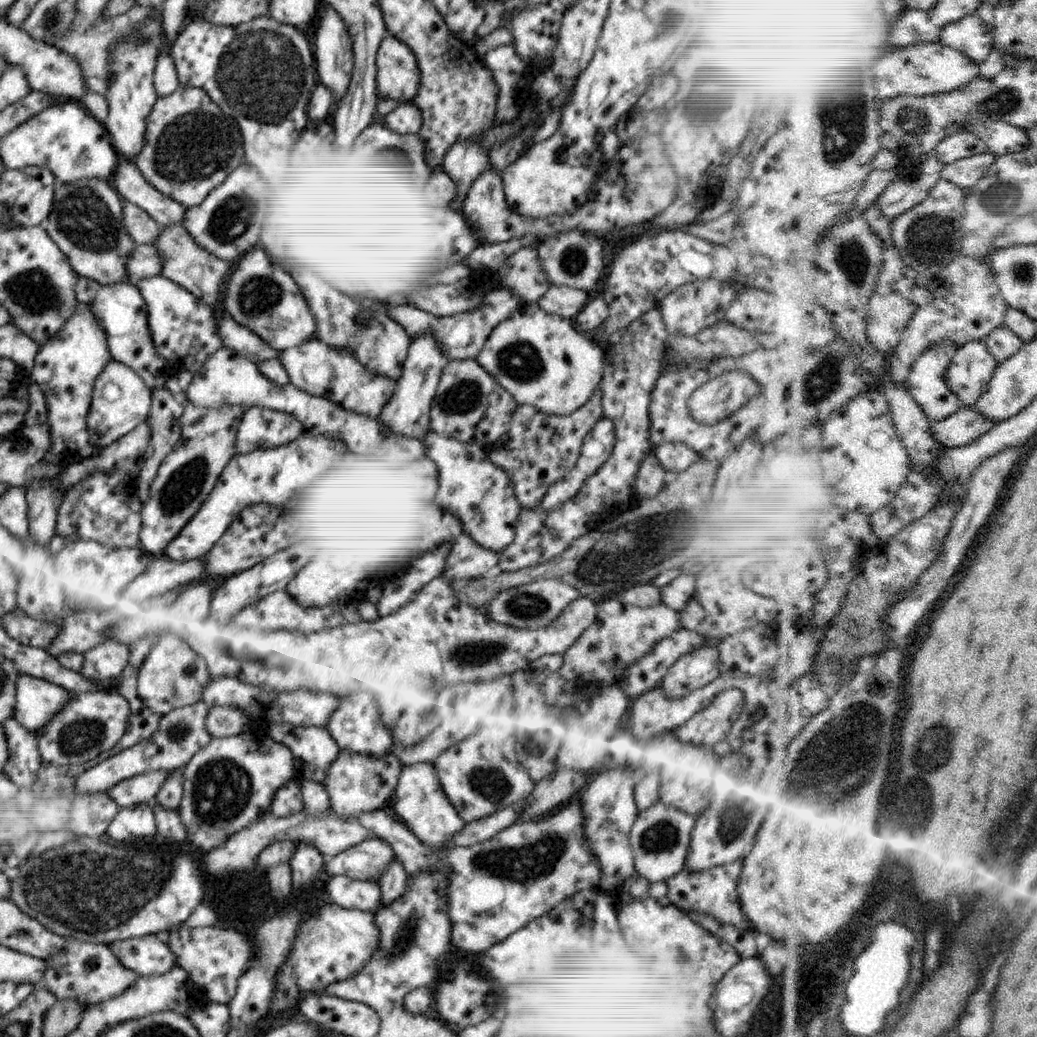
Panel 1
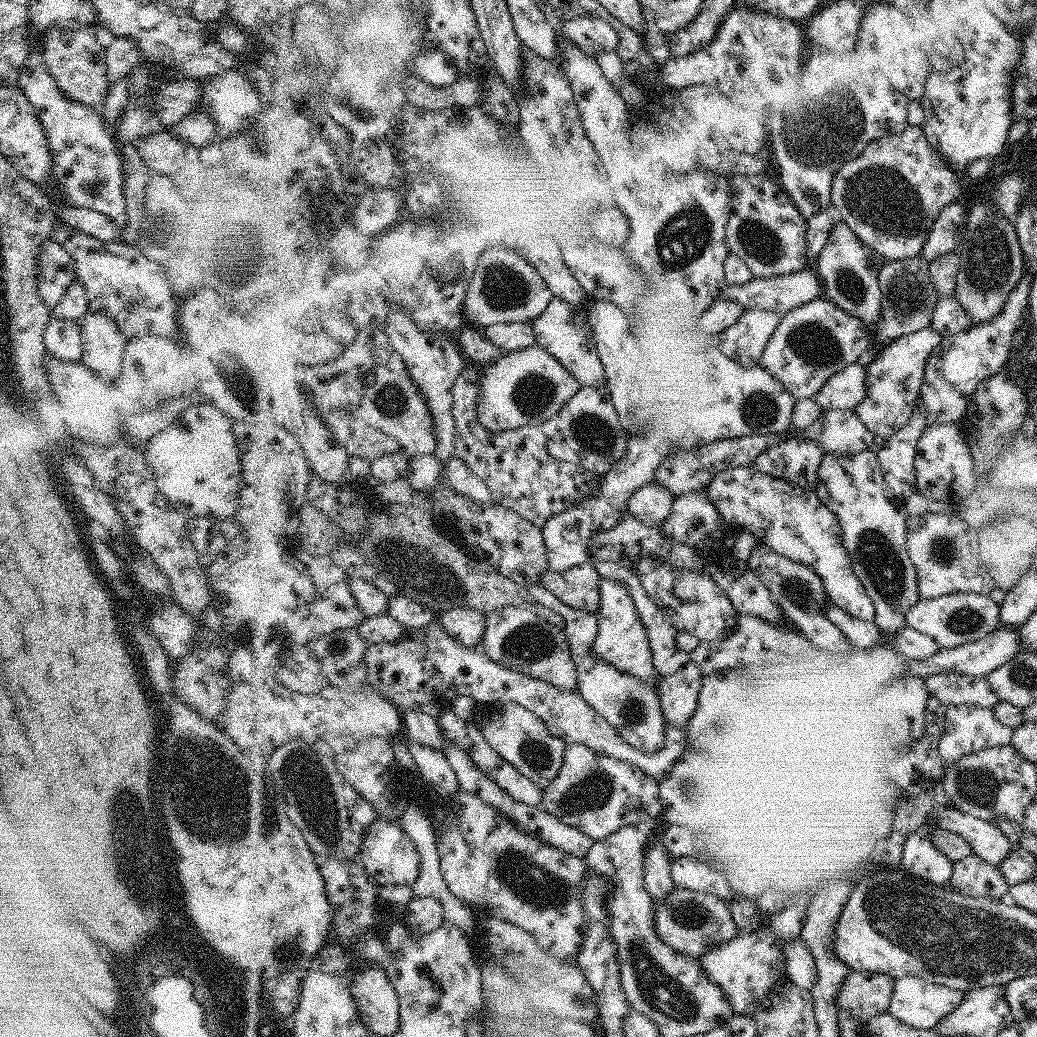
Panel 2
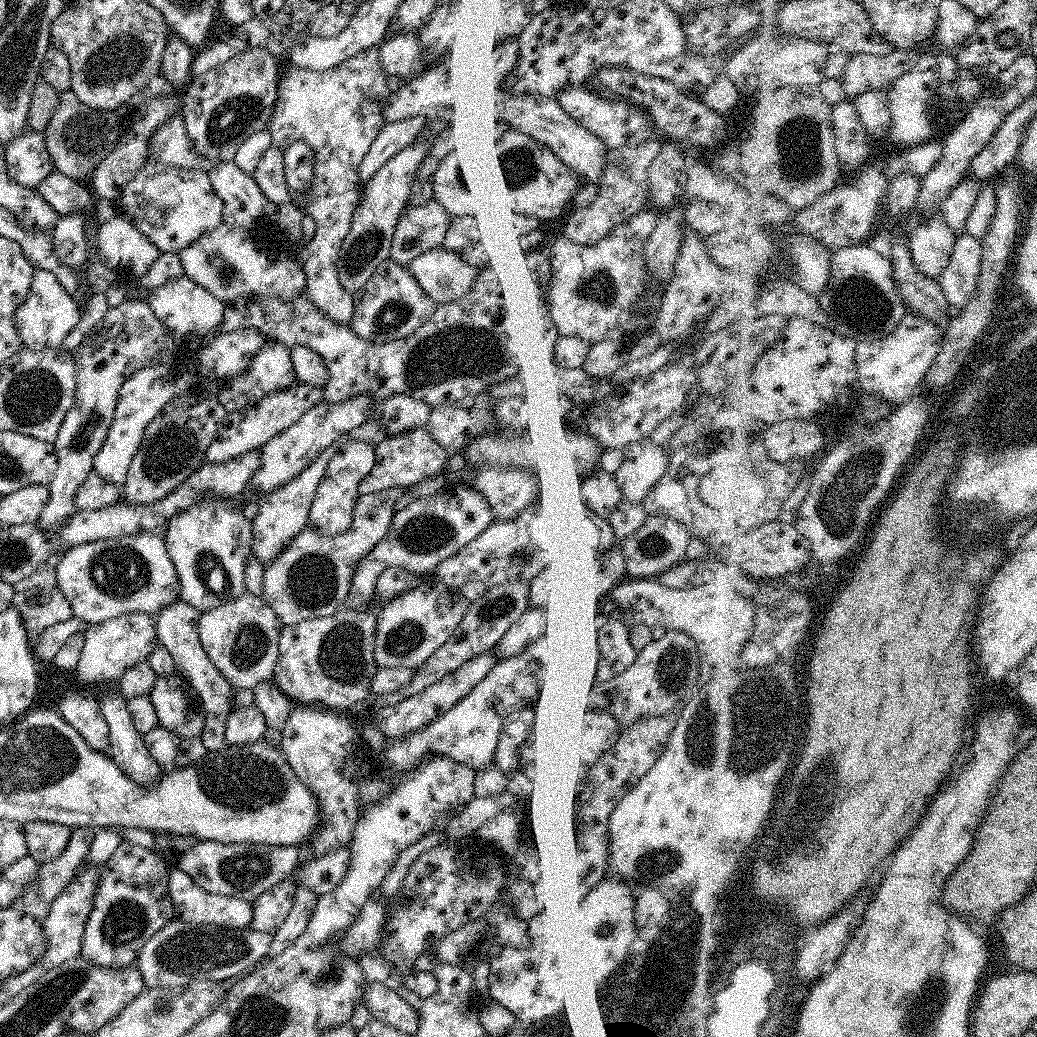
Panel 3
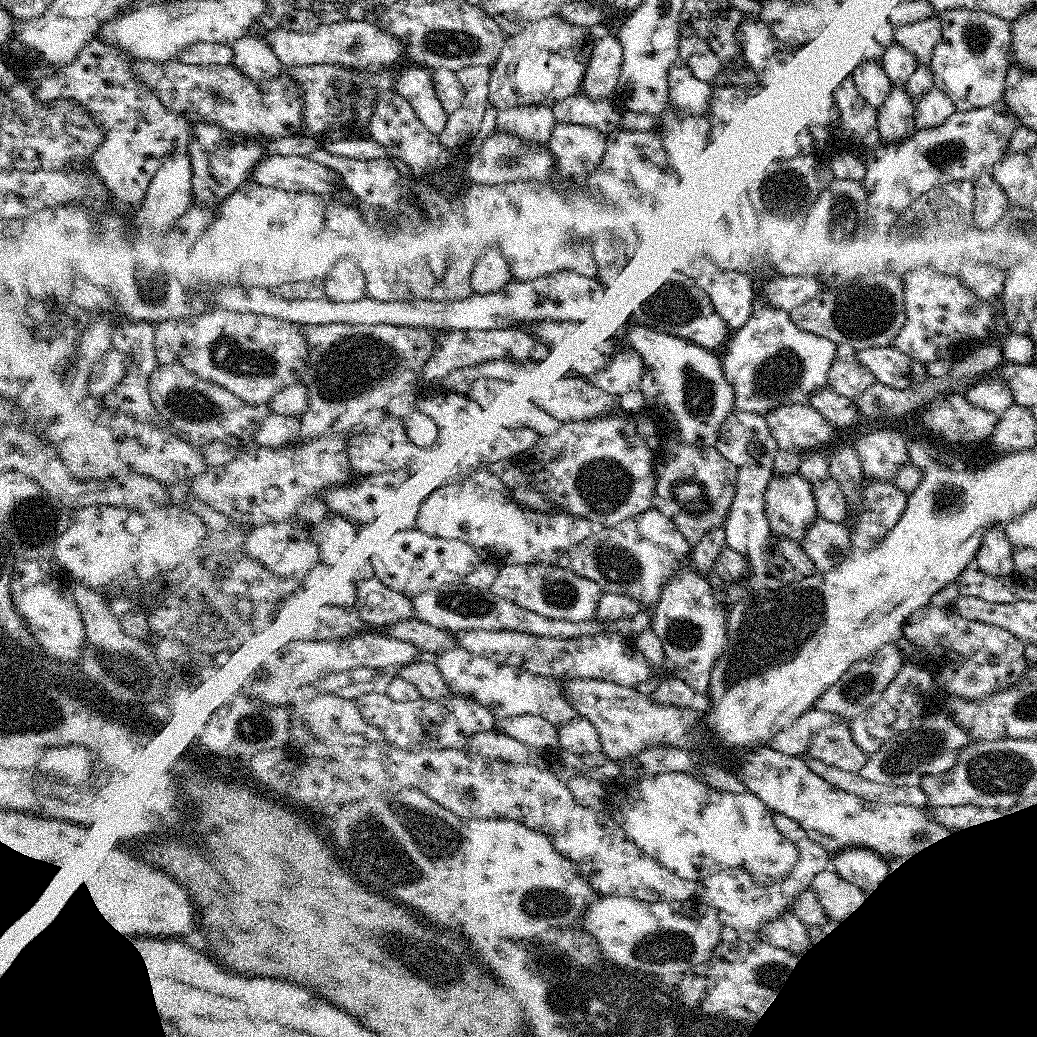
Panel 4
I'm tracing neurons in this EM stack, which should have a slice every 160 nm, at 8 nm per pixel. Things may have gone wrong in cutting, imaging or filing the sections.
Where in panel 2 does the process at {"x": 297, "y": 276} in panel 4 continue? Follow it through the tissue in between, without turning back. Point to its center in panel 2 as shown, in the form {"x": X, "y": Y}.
{"x": 514, "y": 337}

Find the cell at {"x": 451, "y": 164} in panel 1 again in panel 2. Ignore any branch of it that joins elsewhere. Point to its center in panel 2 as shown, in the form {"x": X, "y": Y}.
{"x": 603, "y": 114}

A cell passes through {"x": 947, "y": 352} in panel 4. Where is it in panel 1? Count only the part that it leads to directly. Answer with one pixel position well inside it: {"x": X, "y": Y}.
{"x": 104, "y": 665}

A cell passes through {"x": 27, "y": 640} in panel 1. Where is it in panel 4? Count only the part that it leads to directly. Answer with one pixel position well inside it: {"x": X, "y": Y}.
{"x": 938, "y": 219}

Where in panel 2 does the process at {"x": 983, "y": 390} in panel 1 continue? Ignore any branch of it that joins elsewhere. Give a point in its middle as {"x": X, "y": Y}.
{"x": 101, "y": 347}

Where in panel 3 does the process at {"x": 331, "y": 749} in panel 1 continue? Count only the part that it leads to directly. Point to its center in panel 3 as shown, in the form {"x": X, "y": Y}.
{"x": 177, "y": 627}

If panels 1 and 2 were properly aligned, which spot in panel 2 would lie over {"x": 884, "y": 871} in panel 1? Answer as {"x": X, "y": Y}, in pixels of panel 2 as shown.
{"x": 167, "y": 873}

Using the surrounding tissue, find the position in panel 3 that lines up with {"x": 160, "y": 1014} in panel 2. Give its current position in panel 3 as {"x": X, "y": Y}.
{"x": 799, "y": 929}

